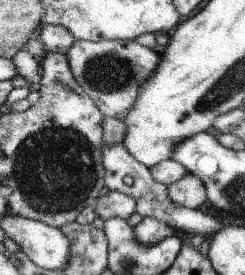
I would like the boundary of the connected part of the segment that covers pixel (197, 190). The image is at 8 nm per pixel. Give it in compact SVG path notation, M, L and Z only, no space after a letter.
M191 171L168 186L168 195L173 202L190 209L199 208L208 199L204 182Z

